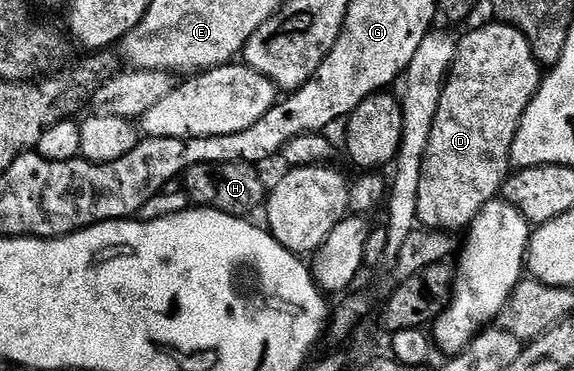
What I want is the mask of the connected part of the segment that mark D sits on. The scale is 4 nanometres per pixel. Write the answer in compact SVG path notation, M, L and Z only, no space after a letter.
M491 22L459 40L456 62L444 85L434 129L430 133L422 181L418 181L418 220L434 231L456 233L459 227L471 227L480 210L501 194L504 180L510 174L514 137L542 82L540 62L534 57L523 33L507 23Z

